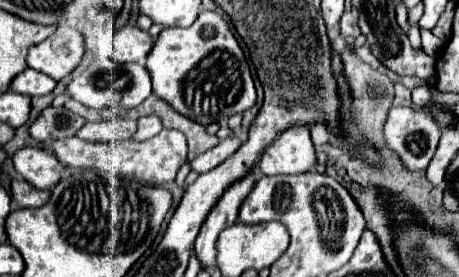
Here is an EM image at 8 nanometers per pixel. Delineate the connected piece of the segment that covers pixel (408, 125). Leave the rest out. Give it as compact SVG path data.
M398 106L398 108L392 108L388 114L384 136L386 136L388 148L392 148L402 158L408 170L426 170L426 164L430 164L436 152L436 146L440 140L440 128L438 128L438 120L434 120L430 112L422 112L422 108Z

